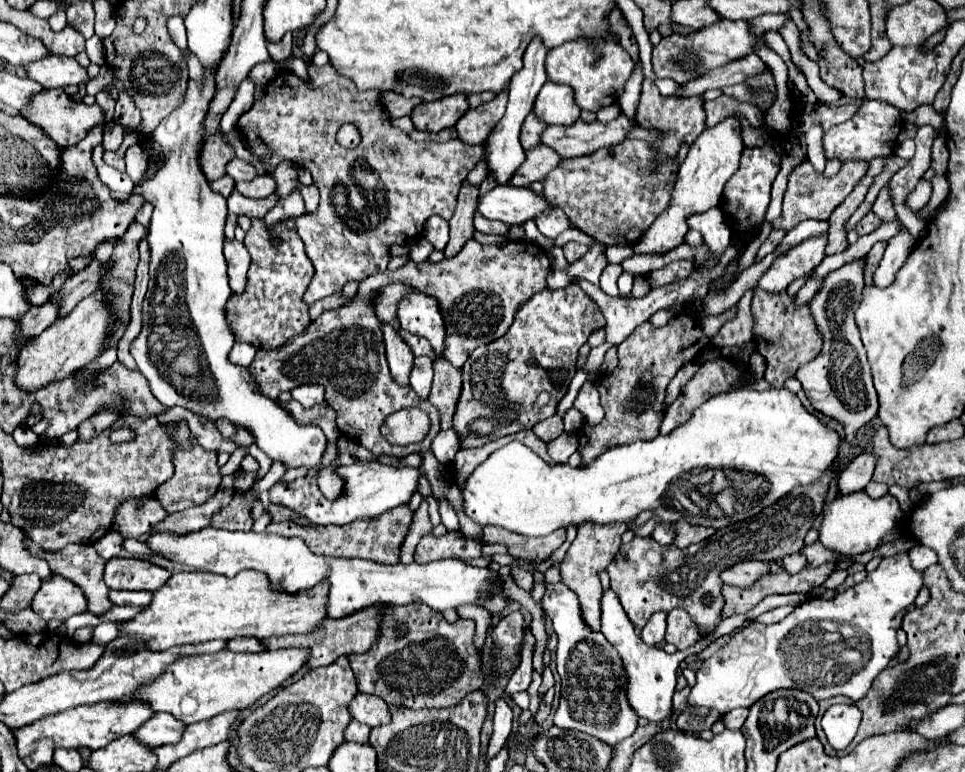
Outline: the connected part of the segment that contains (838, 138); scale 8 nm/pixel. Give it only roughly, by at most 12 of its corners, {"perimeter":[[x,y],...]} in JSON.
{"perimeter":[[867,100],[823,136],[825,156],[889,158],[901,114]]}

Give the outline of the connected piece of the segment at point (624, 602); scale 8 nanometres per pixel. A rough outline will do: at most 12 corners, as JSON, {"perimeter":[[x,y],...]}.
{"perimeter":[[831,472],[689,548],[649,536],[607,566],[633,626],[721,624],[719,572],[799,552]]}

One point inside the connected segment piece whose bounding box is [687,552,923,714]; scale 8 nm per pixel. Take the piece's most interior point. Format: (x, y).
(829, 647)

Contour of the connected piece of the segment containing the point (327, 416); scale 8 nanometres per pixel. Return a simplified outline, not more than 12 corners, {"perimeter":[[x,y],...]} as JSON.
{"perimeter":[[291,400],[281,404],[297,424],[319,426],[327,440],[337,442],[335,412],[329,404],[303,408]]}

